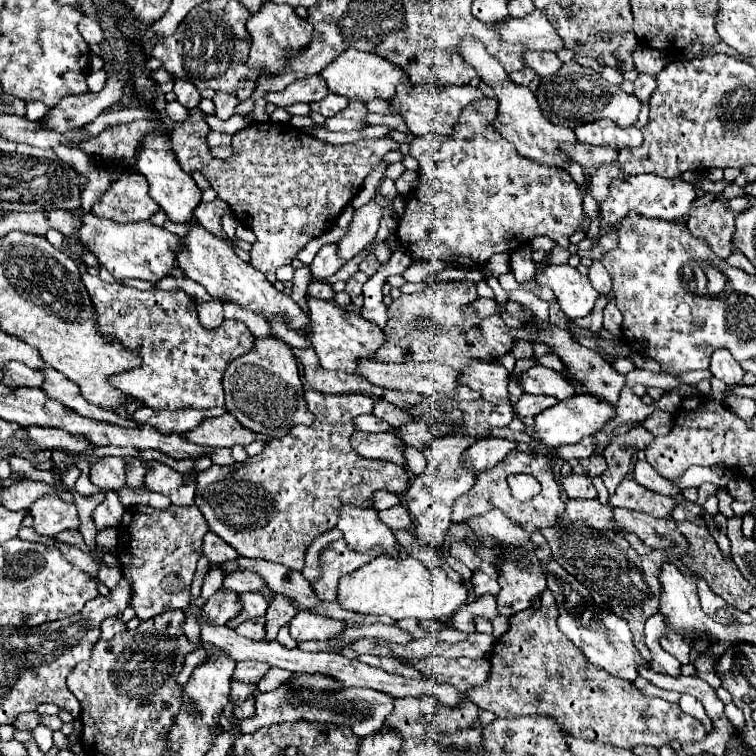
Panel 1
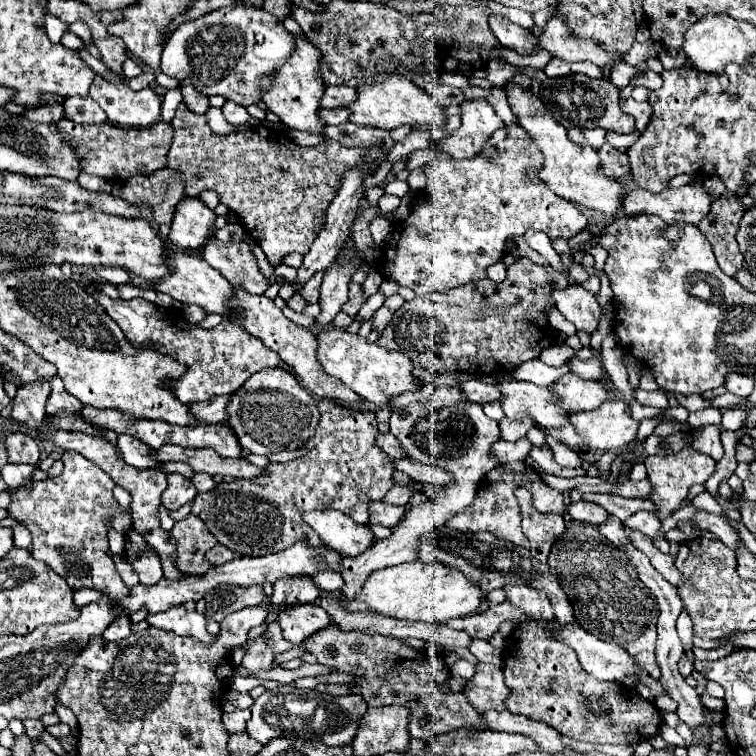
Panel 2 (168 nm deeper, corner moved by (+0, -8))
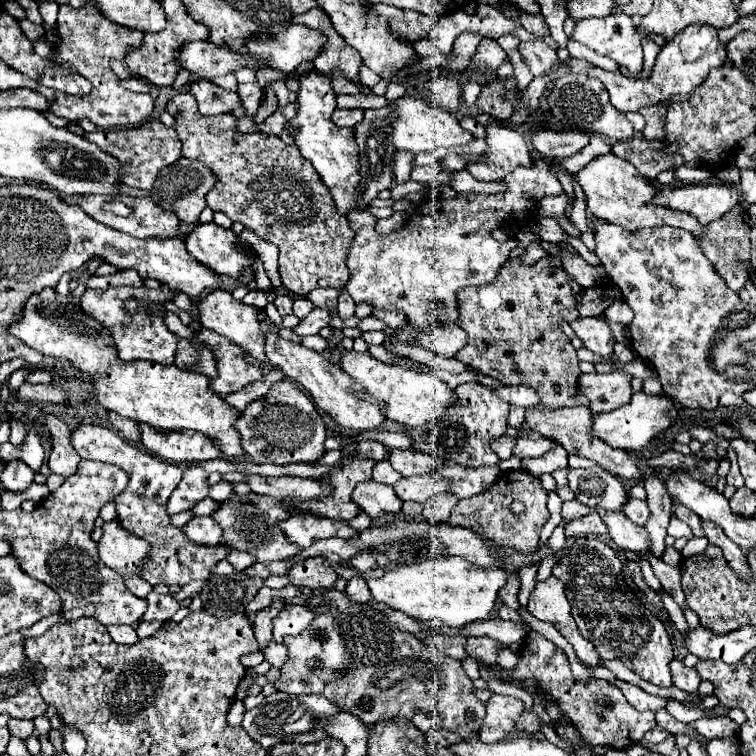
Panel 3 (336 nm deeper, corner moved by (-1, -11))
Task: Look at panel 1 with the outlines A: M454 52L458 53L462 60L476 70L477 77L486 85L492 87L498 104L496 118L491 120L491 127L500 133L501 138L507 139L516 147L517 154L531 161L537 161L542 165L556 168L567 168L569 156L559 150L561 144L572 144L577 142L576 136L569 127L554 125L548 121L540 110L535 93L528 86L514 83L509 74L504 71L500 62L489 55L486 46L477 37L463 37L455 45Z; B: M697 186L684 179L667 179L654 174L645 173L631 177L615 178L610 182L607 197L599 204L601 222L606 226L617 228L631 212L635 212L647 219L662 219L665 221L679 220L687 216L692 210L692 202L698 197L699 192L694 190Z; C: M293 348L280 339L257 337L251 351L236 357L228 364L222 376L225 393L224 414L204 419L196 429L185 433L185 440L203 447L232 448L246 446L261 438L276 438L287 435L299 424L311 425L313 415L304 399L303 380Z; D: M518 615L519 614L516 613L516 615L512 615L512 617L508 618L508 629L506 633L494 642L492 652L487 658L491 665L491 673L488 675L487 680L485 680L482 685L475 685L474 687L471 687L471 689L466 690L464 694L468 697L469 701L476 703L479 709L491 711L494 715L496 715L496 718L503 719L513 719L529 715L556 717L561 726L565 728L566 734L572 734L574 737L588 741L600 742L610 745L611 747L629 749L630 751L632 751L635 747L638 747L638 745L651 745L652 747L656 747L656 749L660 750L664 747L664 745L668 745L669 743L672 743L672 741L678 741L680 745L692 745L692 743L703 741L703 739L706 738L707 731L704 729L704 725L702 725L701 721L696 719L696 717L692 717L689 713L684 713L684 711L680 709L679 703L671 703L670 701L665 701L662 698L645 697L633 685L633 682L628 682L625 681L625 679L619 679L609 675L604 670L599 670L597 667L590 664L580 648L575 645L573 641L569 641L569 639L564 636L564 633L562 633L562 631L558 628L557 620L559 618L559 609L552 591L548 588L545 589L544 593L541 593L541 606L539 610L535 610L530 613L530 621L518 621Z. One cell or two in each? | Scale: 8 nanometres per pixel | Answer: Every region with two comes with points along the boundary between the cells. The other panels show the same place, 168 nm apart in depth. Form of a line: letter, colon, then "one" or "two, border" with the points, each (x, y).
A: one
B: one
C: two, border (226, 411), (243, 427), (247, 427), (258, 437)
D: one

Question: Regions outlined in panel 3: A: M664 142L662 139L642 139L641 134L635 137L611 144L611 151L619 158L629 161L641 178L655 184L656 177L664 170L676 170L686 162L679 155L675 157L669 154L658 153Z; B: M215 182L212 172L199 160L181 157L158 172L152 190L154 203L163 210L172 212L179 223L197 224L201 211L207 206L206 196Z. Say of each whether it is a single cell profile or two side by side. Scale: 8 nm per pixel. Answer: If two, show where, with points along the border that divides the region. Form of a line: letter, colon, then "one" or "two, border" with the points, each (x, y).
A: one
B: one

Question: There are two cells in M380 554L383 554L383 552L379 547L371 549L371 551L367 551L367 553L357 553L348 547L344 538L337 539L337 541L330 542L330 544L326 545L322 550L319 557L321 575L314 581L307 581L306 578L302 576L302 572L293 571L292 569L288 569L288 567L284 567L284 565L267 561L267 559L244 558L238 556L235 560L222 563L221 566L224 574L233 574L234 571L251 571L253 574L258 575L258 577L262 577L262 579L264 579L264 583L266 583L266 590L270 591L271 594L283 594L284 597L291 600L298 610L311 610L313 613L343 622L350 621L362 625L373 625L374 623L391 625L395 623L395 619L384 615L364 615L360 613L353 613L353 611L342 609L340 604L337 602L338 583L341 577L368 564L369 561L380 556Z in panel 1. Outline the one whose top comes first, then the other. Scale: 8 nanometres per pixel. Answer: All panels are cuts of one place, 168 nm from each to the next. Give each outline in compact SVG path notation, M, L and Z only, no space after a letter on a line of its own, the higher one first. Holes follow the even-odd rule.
M344 538L330 542L324 547L319 557L321 575L311 581L312 590L316 597L322 602L337 600L338 583L341 577L368 564L380 554L383 552L379 547L371 549L367 553L352 551Z
M238 556L235 560L222 563L221 566L224 574L233 574L234 571L251 571L253 574L258 575L258 577L262 577L262 579L264 579L264 583L266 583L266 590L270 591L271 594L283 594L284 597L291 600L298 610L311 610L313 613L324 615L324 617L330 617L330 619L337 619L343 622L350 621L362 625L373 625L374 623L391 625L396 621L395 619L384 615L364 615L360 613L353 613L353 611L342 609L337 600L322 602L321 599L316 597L312 590L311 581L307 581L306 578L302 576L302 572L293 571L292 569L288 569L288 567L284 567L284 565L267 561L267 559L244 558Z

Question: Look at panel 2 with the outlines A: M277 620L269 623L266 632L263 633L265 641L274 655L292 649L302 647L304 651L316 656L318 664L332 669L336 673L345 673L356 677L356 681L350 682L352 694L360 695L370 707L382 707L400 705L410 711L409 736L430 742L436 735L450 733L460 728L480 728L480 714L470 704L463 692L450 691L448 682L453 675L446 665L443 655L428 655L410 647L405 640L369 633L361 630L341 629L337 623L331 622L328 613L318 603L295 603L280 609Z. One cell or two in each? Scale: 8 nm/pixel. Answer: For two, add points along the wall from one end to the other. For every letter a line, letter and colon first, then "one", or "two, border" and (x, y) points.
A: two, border (277, 620), (281, 633), (293, 643), (303, 641), (313, 632), (331, 623)

